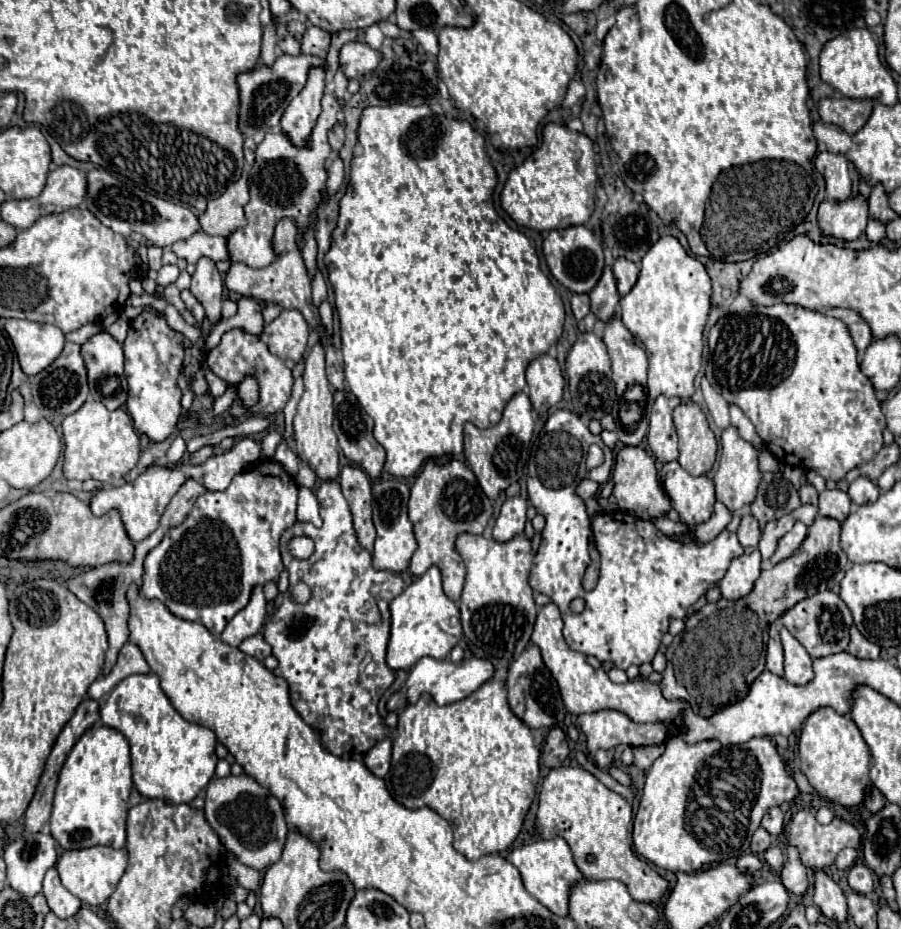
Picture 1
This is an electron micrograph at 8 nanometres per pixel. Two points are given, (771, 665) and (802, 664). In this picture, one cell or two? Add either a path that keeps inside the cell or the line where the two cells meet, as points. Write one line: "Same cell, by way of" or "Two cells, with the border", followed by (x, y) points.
Two cells, with the border (781, 626), (779, 634), (783, 645), (783, 676)

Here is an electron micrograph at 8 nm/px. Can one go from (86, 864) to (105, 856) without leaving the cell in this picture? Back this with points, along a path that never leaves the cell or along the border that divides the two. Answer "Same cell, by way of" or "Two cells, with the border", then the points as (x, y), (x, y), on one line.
Same cell, by way of (89, 866)

